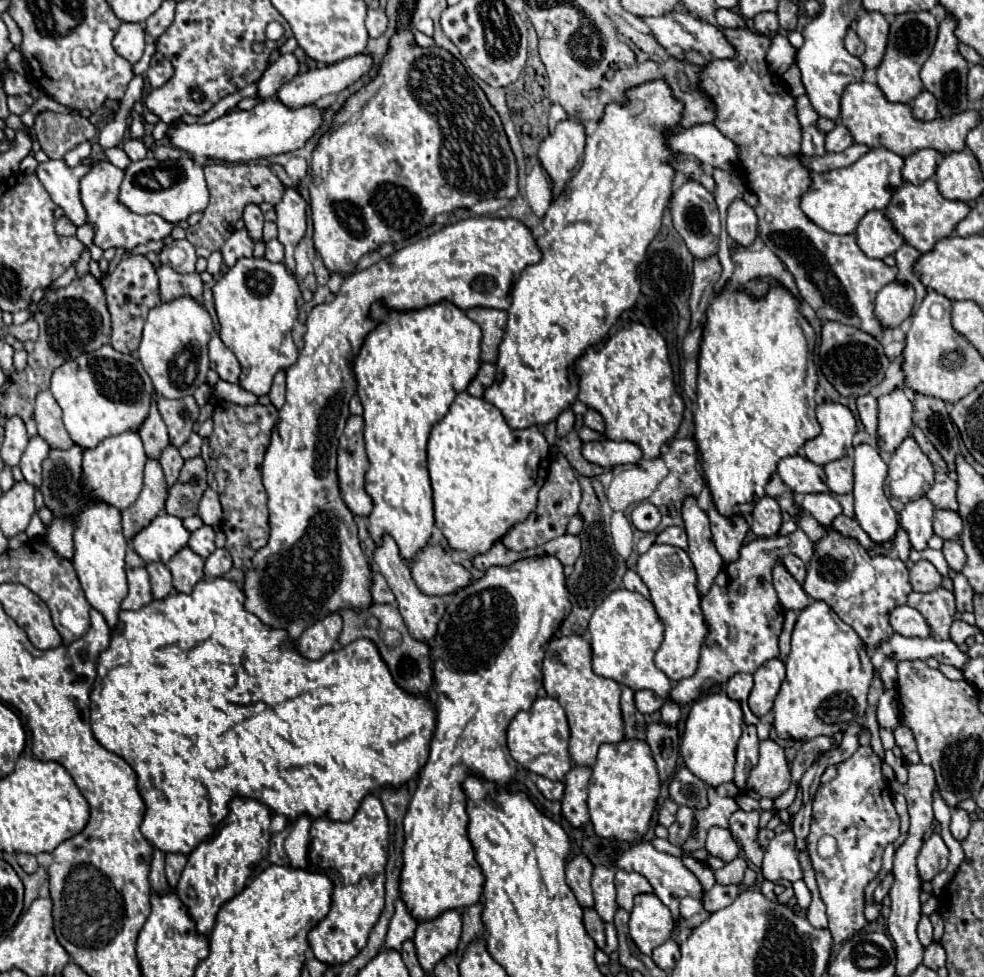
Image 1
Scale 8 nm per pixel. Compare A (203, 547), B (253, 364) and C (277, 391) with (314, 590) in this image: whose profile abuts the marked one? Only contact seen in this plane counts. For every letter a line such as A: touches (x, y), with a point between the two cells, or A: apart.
A: apart
B: touches (294, 362)
C: touches (285, 390)

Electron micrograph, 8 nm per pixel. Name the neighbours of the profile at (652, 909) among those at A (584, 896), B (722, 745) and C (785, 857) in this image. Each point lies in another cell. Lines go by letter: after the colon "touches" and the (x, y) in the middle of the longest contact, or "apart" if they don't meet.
A: apart
B: apart
C: apart

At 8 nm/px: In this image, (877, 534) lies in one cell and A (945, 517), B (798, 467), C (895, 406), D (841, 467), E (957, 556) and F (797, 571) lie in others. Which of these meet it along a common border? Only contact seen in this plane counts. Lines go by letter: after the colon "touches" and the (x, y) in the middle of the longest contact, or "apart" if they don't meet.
A: apart
B: apart
C: touches (880, 452)
D: touches (853, 474)
E: apart
F: apart

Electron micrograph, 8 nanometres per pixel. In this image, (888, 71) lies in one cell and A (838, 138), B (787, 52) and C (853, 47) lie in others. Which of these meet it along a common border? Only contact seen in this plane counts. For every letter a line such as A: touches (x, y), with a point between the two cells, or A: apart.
A: apart
B: apart
C: apart

